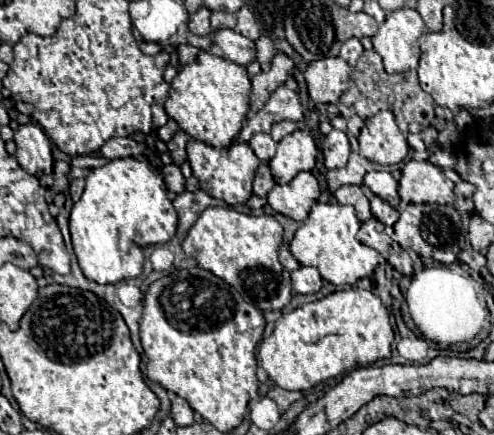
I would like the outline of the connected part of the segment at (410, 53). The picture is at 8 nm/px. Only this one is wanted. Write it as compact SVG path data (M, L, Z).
M401 8L389 12L379 32L373 36L373 48L383 58L389 74L415 70L419 64L419 36L425 30L421 14L413 8Z

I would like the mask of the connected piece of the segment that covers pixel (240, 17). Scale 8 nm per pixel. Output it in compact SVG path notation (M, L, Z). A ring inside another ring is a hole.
M243 6L243 8L237 12L237 26L235 26L235 30L237 30L239 34L251 38L251 40L257 40L257 38L259 38L259 24L257 24L253 12L251 12L247 6Z

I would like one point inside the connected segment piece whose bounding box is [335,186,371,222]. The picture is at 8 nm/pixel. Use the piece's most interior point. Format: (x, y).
(352, 195)

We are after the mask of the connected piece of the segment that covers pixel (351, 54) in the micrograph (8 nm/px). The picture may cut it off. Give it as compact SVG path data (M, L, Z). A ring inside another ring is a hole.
M349 38L345 44L343 44L343 48L341 48L341 58L343 60L347 60L351 66L355 66L355 62L357 62L357 58L363 54L363 46L361 46L361 42L357 40L357 38Z

